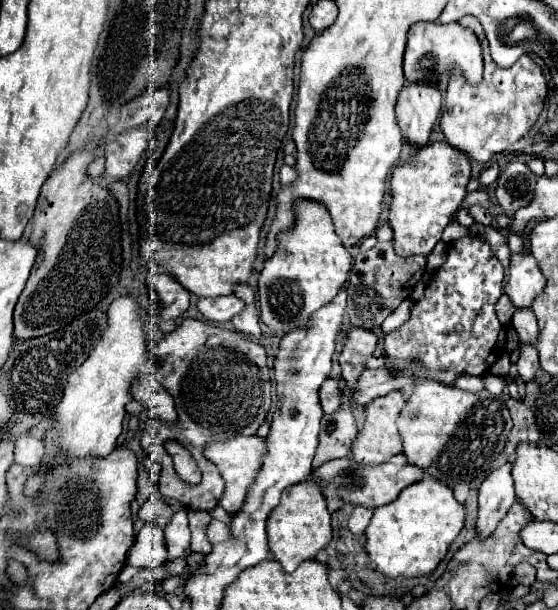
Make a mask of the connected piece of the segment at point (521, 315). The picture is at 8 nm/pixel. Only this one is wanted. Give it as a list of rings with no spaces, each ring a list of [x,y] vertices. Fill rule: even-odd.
[[[516,310],[512,314],[512,326],[520,336],[522,344],[536,344],[536,336],[538,336],[538,322],[536,316],[532,314],[532,310]]]

